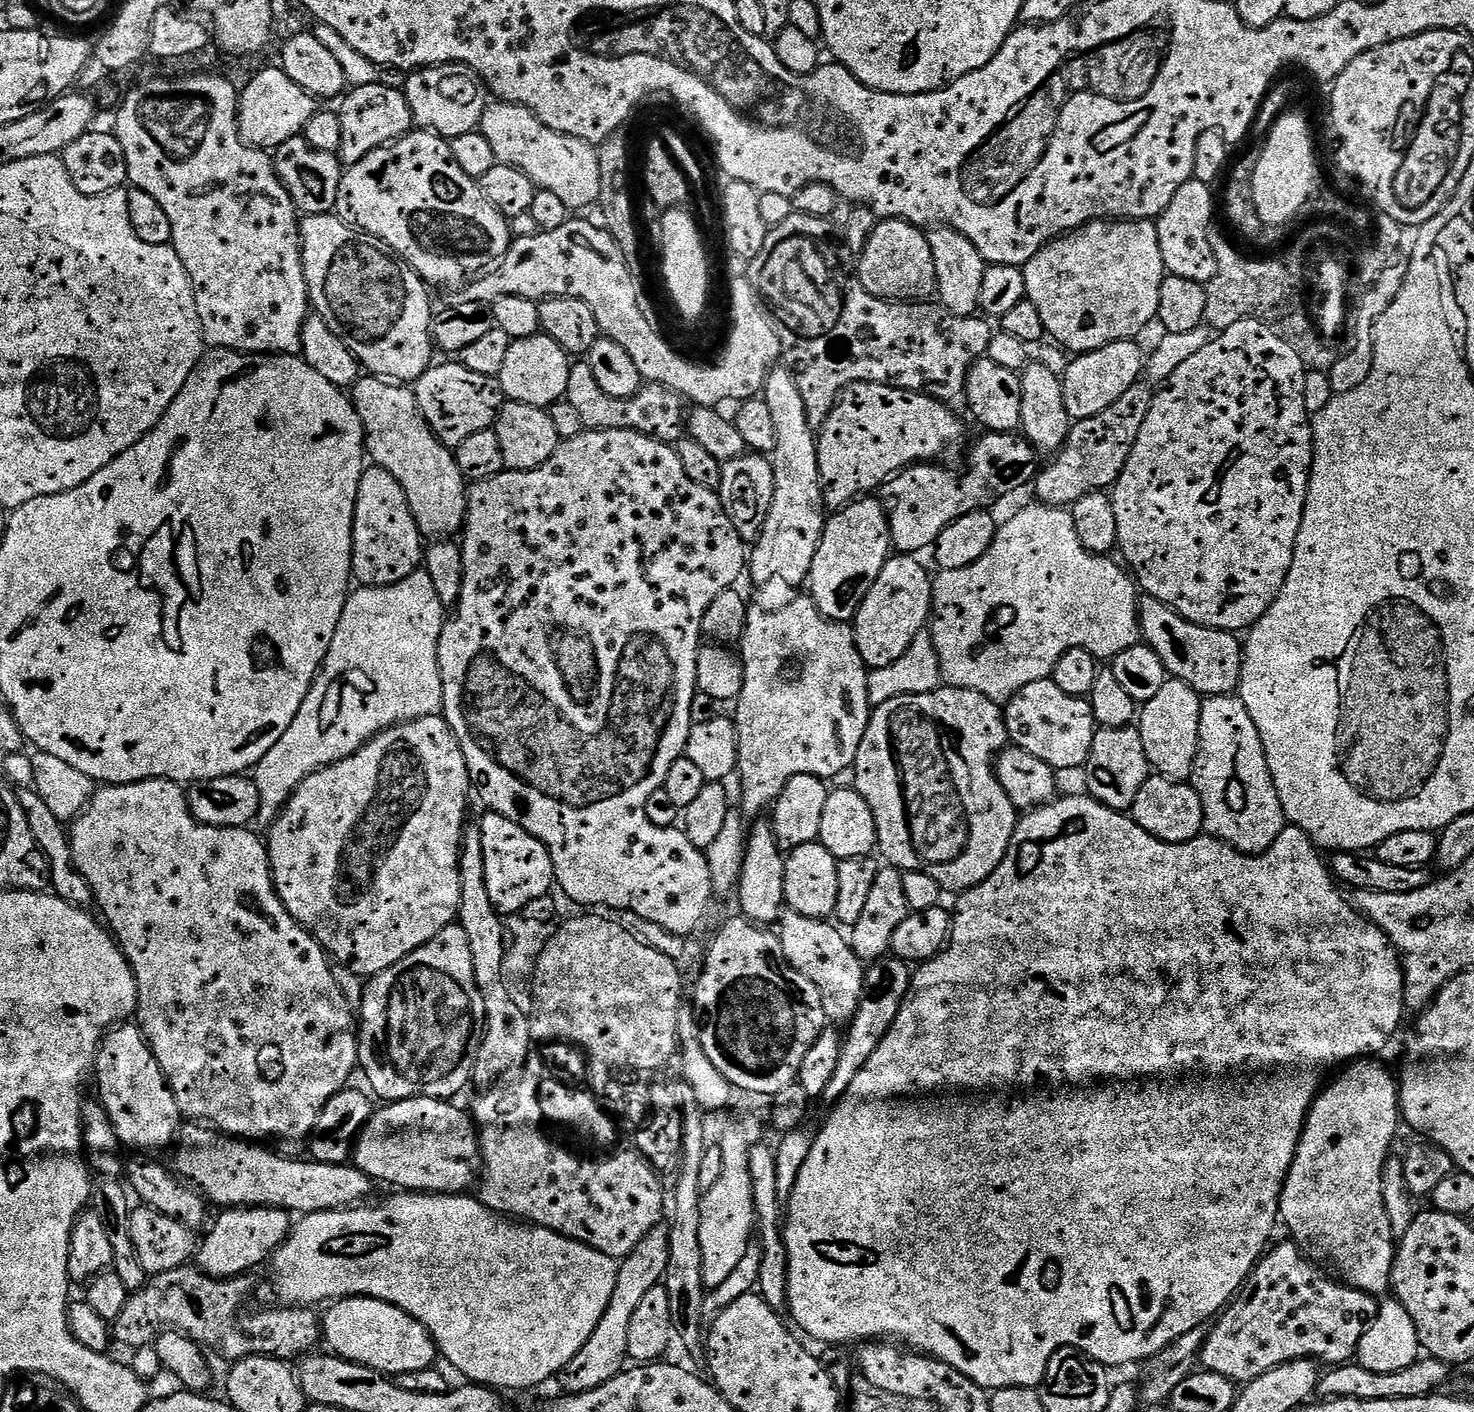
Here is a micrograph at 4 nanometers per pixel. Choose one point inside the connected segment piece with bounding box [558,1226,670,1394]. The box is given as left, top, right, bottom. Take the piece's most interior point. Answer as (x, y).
(605, 1355)

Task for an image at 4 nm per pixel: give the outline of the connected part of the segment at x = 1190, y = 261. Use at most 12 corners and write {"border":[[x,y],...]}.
{"border":[[1198,179],[1155,221],[1167,275],[1207,286],[1218,274],[1212,211]]}

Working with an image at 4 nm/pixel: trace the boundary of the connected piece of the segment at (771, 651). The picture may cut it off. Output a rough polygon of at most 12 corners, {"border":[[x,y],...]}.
{"border":[[749,607],[734,701],[745,821],[853,767],[870,717],[853,625]]}

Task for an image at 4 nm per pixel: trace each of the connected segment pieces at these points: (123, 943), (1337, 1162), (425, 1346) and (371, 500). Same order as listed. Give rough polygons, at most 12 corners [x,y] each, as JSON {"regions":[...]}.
{"regions":[[[173,780],[68,841],[181,1117],[307,1141],[357,1071],[251,827]],[[1355,1061],[1312,1103],[1280,1220],[1383,1298],[1397,1077]],[[369,1296],[335,1301],[322,1340],[389,1378],[437,1363],[426,1326]],[[365,467],[352,575],[390,586],[421,564],[420,527],[394,474]]]}

